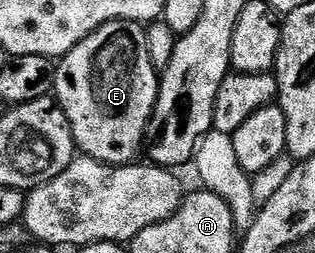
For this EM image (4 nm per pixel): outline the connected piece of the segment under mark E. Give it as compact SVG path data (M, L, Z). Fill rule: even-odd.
M109 22L104 24L99 30L93 30L88 37L80 40L76 48L72 48L68 53L63 54L60 61L54 68L54 92L53 97L58 103L58 107L66 113L66 119L70 125L70 131L74 137L74 145L85 157L95 158L97 162L103 162L106 166L128 166L135 161L138 153L143 153L144 143L148 138L150 129L150 117L154 115L154 105L158 99L158 84L160 81L159 71L153 66L152 56L149 54L149 40L147 31L137 22Z

